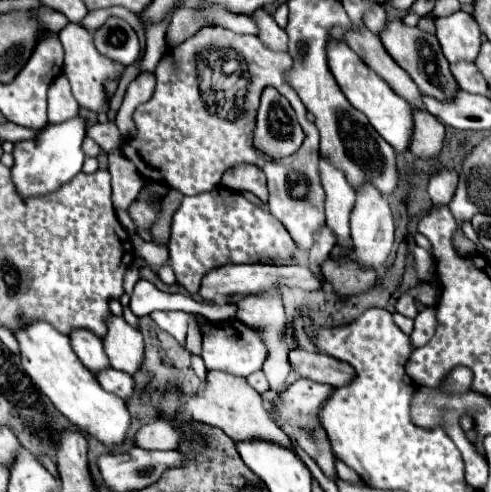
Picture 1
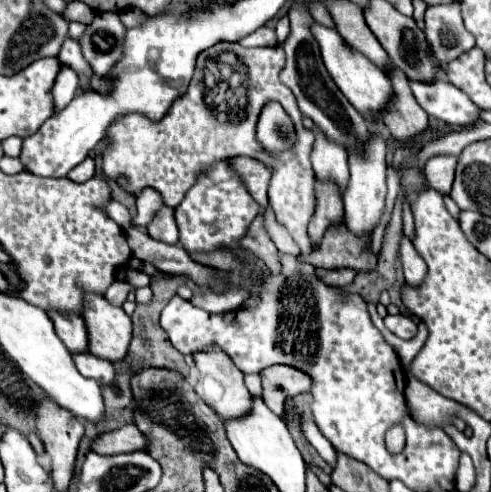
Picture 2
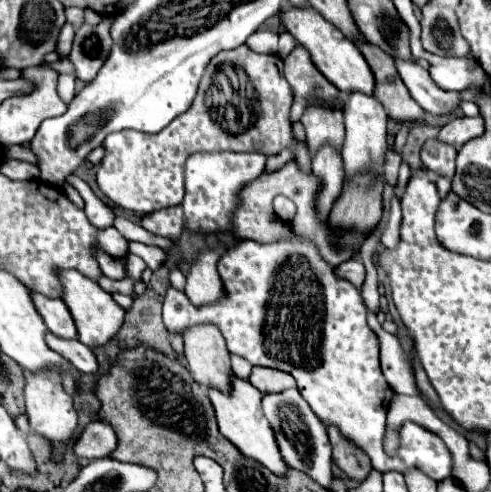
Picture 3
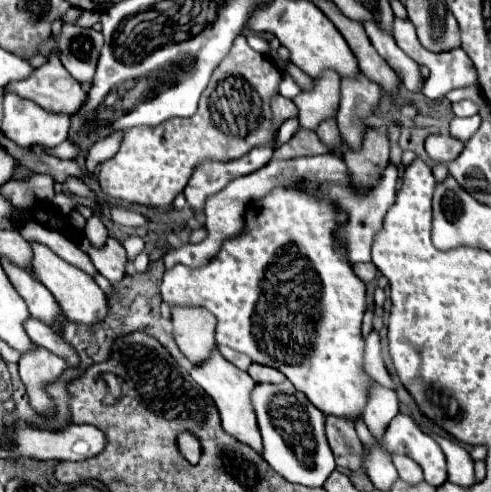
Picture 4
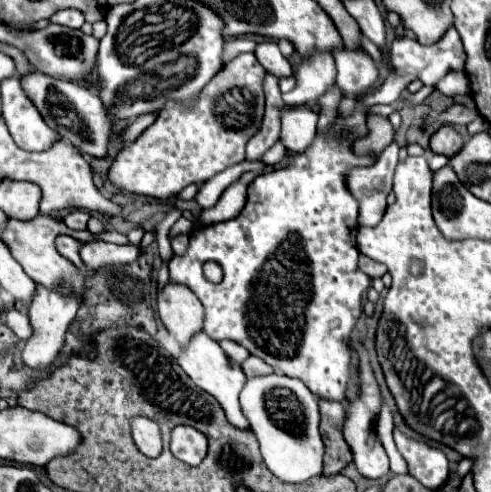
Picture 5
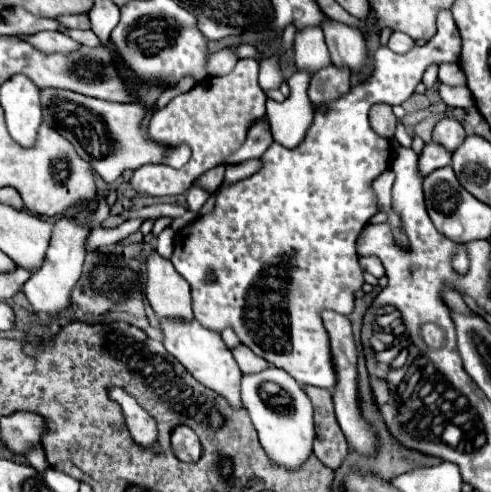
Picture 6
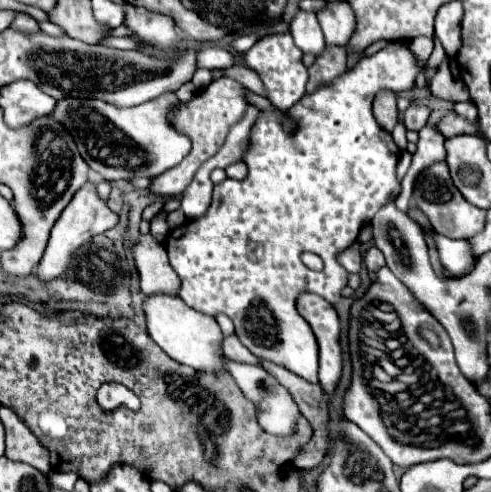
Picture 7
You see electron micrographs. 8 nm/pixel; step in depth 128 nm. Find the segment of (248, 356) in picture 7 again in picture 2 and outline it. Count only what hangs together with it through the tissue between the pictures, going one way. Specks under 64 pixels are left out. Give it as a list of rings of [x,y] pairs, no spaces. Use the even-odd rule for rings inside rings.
[[[274,364],[262,370],[262,386],[264,386],[264,400],[267,406],[281,419],[284,417],[284,402],[288,396],[296,396],[300,392],[308,392],[312,386],[312,378],[298,368],[288,368],[286,364]]]

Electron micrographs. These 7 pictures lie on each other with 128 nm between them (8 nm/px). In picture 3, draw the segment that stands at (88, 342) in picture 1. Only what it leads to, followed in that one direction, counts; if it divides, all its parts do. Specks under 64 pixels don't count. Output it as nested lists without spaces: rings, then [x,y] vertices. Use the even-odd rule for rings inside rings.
[[[32,294],[32,300],[34,300],[36,310],[44,318],[44,322],[52,334],[56,334],[64,340],[78,338],[74,318],[70,316],[70,310],[66,308],[62,298],[46,298],[42,294]]]

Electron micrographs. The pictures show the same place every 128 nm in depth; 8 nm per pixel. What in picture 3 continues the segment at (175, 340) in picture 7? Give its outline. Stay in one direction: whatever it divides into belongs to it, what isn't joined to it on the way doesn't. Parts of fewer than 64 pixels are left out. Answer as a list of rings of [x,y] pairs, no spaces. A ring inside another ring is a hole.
[[[234,378],[232,380],[232,394],[224,396],[220,392],[210,390],[210,400],[212,406],[216,410],[216,418],[218,418],[218,426],[224,438],[228,438],[244,456],[264,464],[272,474],[276,476],[286,476],[286,472],[290,472],[288,464],[284,464],[284,458],[280,456],[280,448],[276,444],[276,436],[272,432],[272,426],[268,424],[268,420],[264,420],[264,412],[262,412],[262,394],[246,380]]]

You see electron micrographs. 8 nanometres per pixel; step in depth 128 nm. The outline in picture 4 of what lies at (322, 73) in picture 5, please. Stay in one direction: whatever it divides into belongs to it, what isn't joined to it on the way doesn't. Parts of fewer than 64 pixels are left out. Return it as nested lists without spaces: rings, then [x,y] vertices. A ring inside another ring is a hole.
[[[324,72],[324,76],[316,78],[316,88],[298,94],[294,104],[298,106],[300,126],[306,130],[316,130],[324,120],[336,120],[340,108],[340,76],[336,72]]]

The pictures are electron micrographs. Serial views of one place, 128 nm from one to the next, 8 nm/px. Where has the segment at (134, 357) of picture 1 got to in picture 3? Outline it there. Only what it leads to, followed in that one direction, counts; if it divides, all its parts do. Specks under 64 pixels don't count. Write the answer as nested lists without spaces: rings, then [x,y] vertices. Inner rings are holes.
[[[76,270],[62,272],[60,280],[64,284],[62,300],[66,302],[68,310],[72,312],[72,318],[78,328],[78,340],[92,350],[104,348],[116,336],[116,332],[120,332],[120,328],[124,326],[124,314],[126,314],[124,308],[118,306],[114,302],[114,298],[108,292],[104,292],[96,282],[92,282],[90,278],[86,278],[84,274],[80,274]]]

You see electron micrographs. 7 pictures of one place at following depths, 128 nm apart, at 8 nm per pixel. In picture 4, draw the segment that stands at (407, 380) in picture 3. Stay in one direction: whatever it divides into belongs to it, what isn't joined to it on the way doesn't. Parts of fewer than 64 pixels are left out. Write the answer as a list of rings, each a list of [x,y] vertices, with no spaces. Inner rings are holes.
[[[372,330],[366,338],[366,356],[364,356],[364,368],[366,372],[382,386],[386,388],[392,388],[394,390],[394,380],[392,380],[392,374],[388,372],[386,364],[384,364],[384,358],[382,354],[382,344],[380,344],[380,334],[376,330]]]

